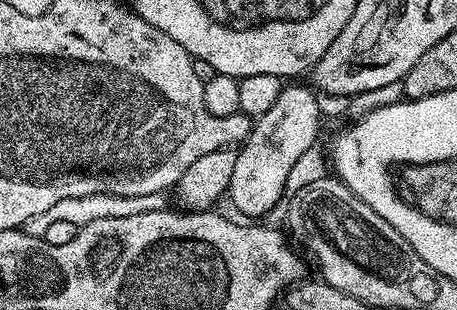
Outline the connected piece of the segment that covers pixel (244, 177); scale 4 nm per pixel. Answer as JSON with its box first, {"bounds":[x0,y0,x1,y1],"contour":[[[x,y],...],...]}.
{"bounds":[227,85,321,219],"contour":[[[303,85],[282,86],[279,93],[279,98],[266,112],[259,118],[254,120],[250,135],[246,137],[244,142],[236,150],[237,158],[235,159],[235,167],[231,171],[231,179],[227,190],[227,197],[233,200],[233,205],[241,213],[246,213],[246,218],[261,219],[264,213],[269,213],[277,205],[277,200],[281,196],[286,196],[286,183],[291,172],[291,167],[295,161],[307,152],[314,148],[315,139],[319,131],[319,123],[321,121],[321,109],[317,99],[318,94],[310,87]]]}

